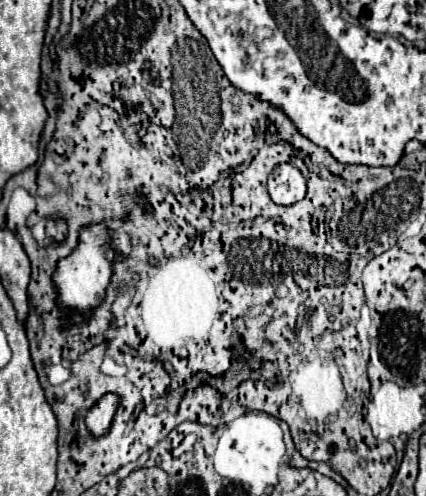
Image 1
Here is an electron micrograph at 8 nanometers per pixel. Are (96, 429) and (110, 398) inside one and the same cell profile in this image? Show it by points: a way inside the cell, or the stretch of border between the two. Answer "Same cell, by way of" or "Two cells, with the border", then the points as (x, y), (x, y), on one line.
Same cell, by way of (105, 415)

